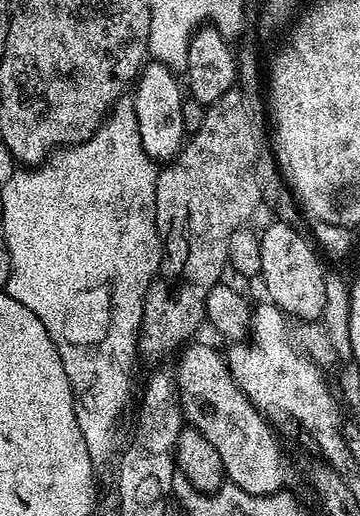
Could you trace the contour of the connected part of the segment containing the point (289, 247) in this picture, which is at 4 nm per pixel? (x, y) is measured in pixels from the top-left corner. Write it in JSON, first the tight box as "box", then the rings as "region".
{"box":[260,222,327,321],"region":[[[271,222],[271,227],[261,232],[262,248],[262,273],[260,283],[266,286],[269,302],[275,303],[281,311],[289,315],[295,321],[318,321],[324,313],[324,301],[326,300],[327,272],[322,272],[322,263],[318,260],[319,252],[312,246],[311,240],[301,235],[298,227],[290,227],[286,223]]]}

